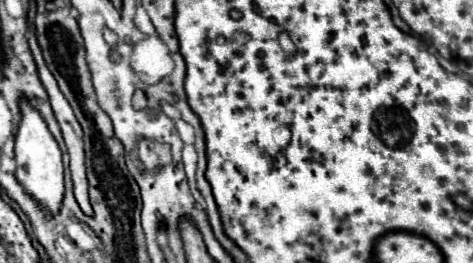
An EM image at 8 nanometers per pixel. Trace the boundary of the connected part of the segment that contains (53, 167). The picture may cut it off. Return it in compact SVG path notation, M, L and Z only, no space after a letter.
M20 98L20 112L22 120L16 132L16 178L26 188L26 192L46 208L48 214L56 214L62 204L64 196L64 168L62 168L62 154L60 148L48 130L40 112L28 102L28 98Z

